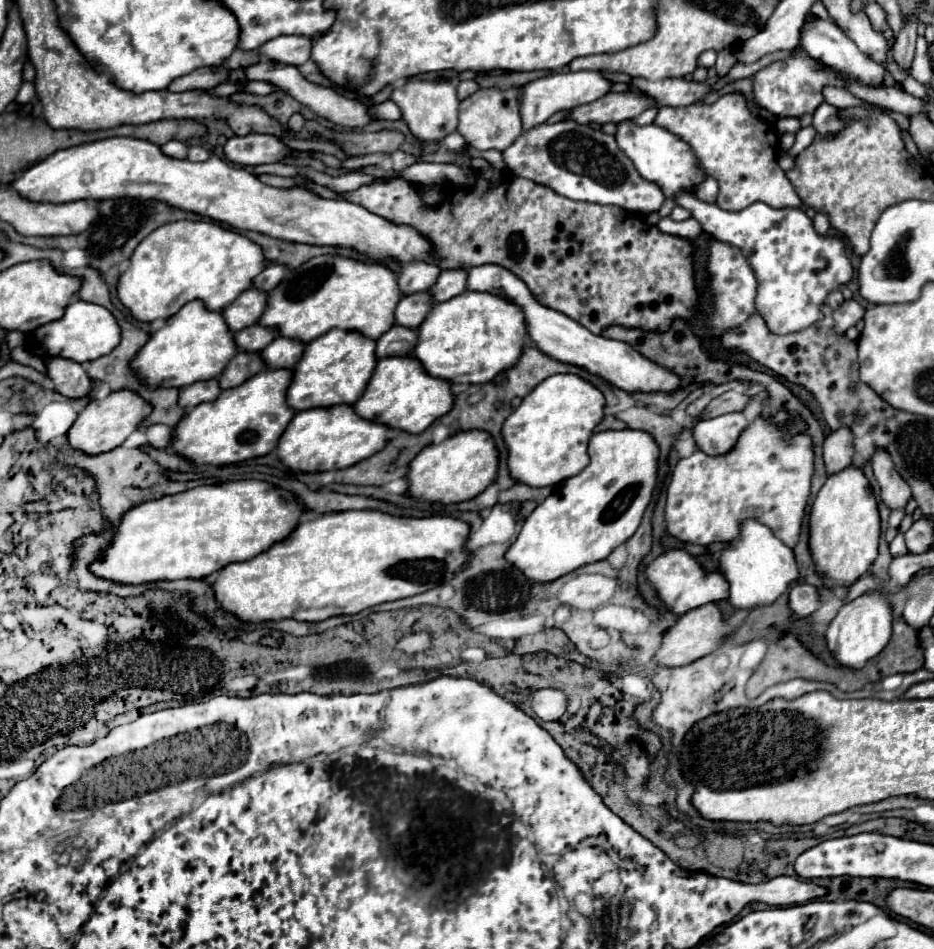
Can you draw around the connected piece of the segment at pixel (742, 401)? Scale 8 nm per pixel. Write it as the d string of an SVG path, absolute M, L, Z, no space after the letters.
M727 391L723 393L721 397L713 399L693 421L699 423L701 419L713 419L713 417L719 417L719 415L725 415L725 413L733 413L733 411L743 411L743 407L747 405L747 397L739 391Z

